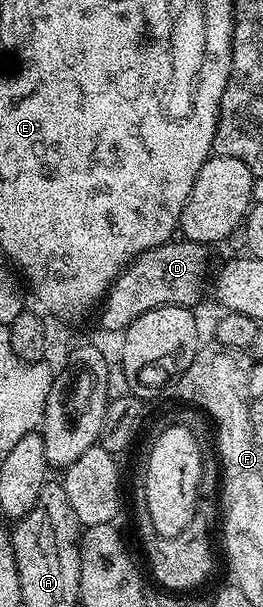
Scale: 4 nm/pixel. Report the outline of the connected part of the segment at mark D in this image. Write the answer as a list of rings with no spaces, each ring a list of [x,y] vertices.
[[[169,241],[161,247],[150,249],[132,260],[119,277],[112,283],[111,289],[102,300],[99,308],[100,323],[108,331],[123,332],[135,319],[140,319],[142,313],[159,307],[186,307],[195,308],[195,303],[204,295],[204,278],[208,275],[209,248],[202,243],[189,243],[187,241]]]

